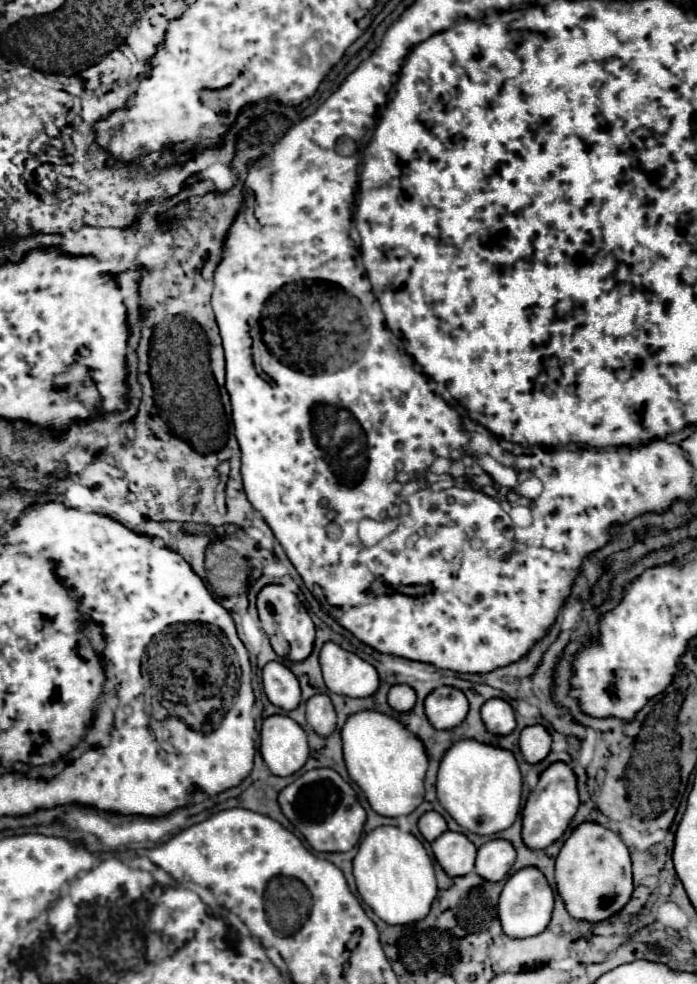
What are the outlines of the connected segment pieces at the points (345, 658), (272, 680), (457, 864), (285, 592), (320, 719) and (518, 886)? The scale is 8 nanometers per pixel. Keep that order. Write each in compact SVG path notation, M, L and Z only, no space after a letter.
M326 641L320 649L320 667L324 683L332 693L368 697L378 689L376 669L334 641Z
M270 661L262 669L262 683L264 693L276 707L282 707L286 711L298 707L300 703L300 683L296 675L282 665L280 661Z
M454 831L442 833L432 843L432 851L434 851L436 861L442 865L442 869L450 877L458 877L458 875L466 875L474 871L476 847L462 833L454 833Z
M268 583L260 589L260 593L256 595L256 607L258 607L258 615L262 621L262 627L266 631L266 635L270 637L272 649L290 661L302 661L310 655L312 645L314 645L314 623L308 615L308 611L304 609L304 605L300 603L300 599L284 585L280 583Z
M318 693L308 699L306 703L306 719L308 725L318 733L318 735L330 735L336 727L336 713L332 707L332 701L326 693Z
M524 867L516 871L512 877L508 877L498 903L498 917L502 923L502 929L510 937L532 937L542 933L552 917L554 909L554 893L544 877L544 873L536 867Z

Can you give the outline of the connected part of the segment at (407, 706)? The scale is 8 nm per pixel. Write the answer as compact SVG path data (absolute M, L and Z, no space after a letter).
M398 683L394 687L390 687L390 693L388 693L388 705L396 711L410 711L416 703L416 693L410 685L404 685L404 683Z

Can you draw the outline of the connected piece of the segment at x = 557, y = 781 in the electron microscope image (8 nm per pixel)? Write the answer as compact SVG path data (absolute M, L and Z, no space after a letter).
M562 761L552 763L542 775L538 785L532 789L526 807L522 811L522 839L530 849L544 849L554 843L566 831L576 809L580 805L576 773Z

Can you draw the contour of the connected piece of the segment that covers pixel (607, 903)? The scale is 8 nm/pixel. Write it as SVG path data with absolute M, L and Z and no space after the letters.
M594 821L580 823L556 857L556 887L568 913L576 919L596 923L618 913L634 889L630 853L620 835Z

